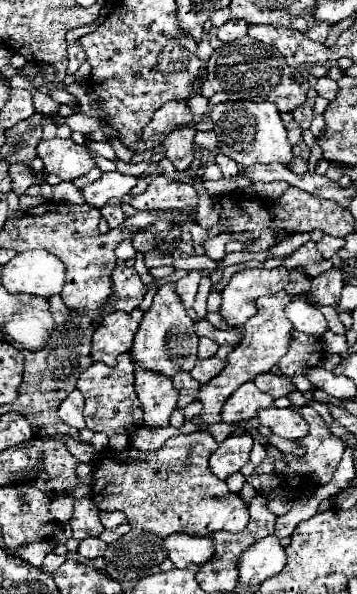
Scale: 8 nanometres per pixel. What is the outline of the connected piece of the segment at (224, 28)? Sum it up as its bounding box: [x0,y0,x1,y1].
[217,19,247,43]

